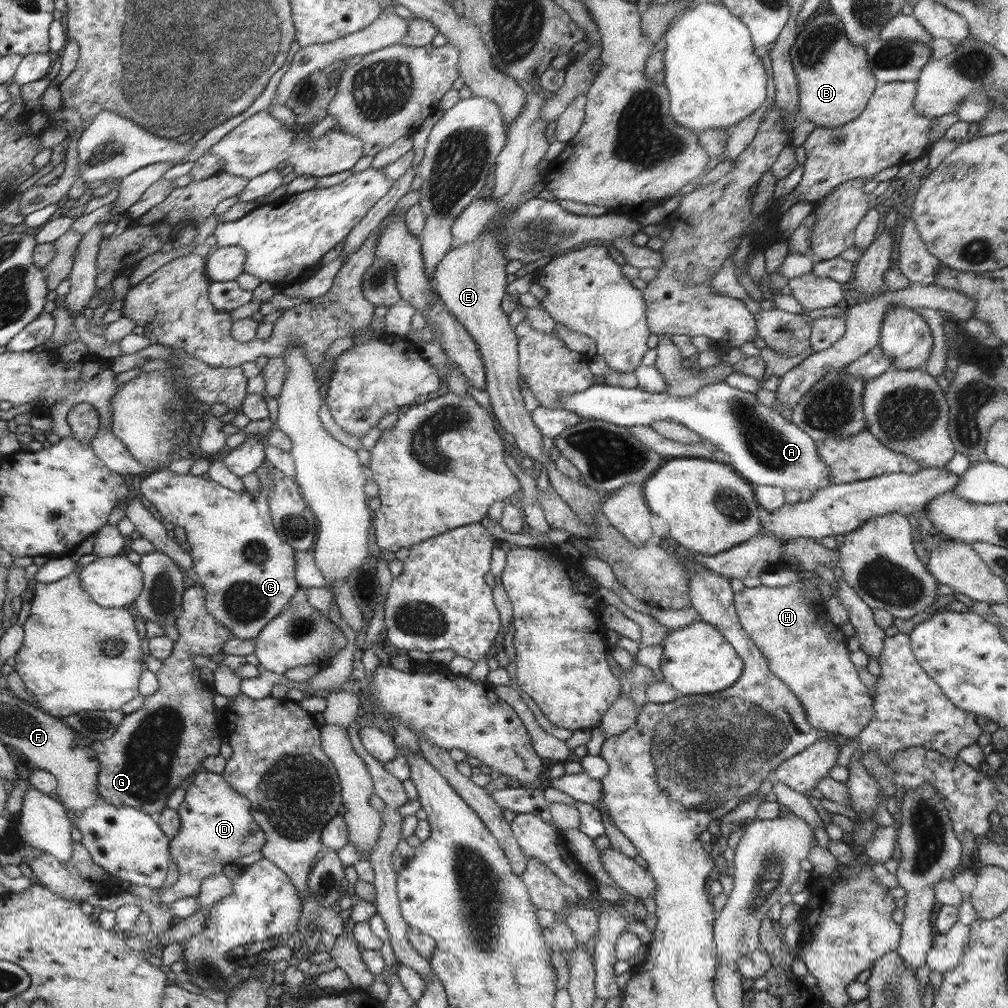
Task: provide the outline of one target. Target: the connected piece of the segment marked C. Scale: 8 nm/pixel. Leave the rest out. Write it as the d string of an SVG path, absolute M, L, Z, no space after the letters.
M262 463L256 470L255 474L260 480L260 492L254 493L249 491L244 492L232 492L228 490L221 482L217 482L212 479L204 479L203 477L193 476L191 473L178 474L176 472L170 471L168 468L163 468L161 470L156 470L150 472L150 475L140 482L140 494L150 501L154 508L158 510L160 518L163 522L172 523L174 526L178 525L186 531L187 542L190 545L189 554L192 556L192 562L194 562L194 572L198 575L200 579L200 585L206 594L207 606L209 613L212 614L216 620L220 621L222 626L226 626L230 632L232 632L232 637L240 638L240 640L252 640L256 639L260 632L271 622L275 620L284 609L288 608L288 603L290 602L294 593L300 588L298 582L296 581L295 568L296 565L296 552L295 548L279 538L278 531L276 530L274 519L272 518L271 508L268 506L268 499L270 499L270 491L272 491L273 484L275 480L271 475L271 470L266 463Z

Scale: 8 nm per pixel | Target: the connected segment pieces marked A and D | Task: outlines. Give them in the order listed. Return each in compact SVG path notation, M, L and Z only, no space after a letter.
M725 382L703 386L694 396L672 396L666 392L648 393L640 388L620 388L608 384L598 384L585 391L568 394L562 393L557 400L564 410L571 410L583 419L601 420L616 426L649 426L657 420L671 420L684 424L697 432L703 440L717 446L724 454L731 457L731 465L756 486L782 487L786 490L796 490L802 494L805 490L812 494L822 486L829 484L829 468L819 459L818 442L812 439L795 423L787 421L779 411L760 405L756 394L742 392L728 386Z
M200 772L185 790L185 797L178 807L180 830L172 837L172 858L175 858L179 877L176 884L164 893L159 893L162 904L170 904L186 897L197 897L203 882L217 874L223 874L226 864L233 864L236 858L260 852L267 844L267 834L255 821L251 800L240 794L222 775Z

